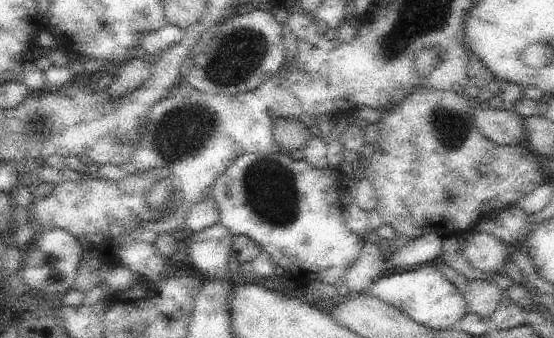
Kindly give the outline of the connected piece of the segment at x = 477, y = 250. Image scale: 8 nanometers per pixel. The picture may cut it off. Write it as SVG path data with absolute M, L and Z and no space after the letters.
M473 230L473 235L466 240L464 256L482 272L493 276L503 272L510 258L513 258L513 250L504 244L493 234Z

